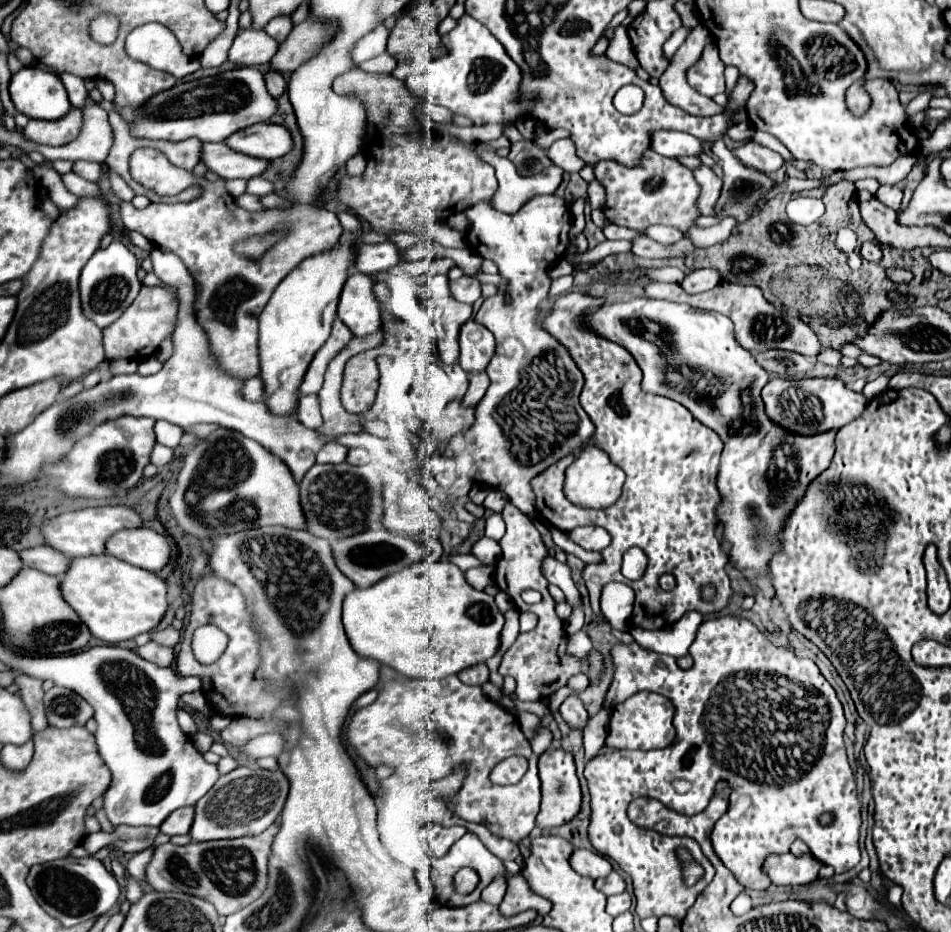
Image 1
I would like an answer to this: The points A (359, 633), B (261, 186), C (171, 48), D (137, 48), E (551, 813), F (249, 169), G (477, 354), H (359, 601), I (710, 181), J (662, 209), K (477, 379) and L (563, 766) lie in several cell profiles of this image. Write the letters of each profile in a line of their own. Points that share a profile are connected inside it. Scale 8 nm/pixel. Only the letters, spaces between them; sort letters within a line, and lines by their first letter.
A H
B
C D
E L
F
G
I
J
K

